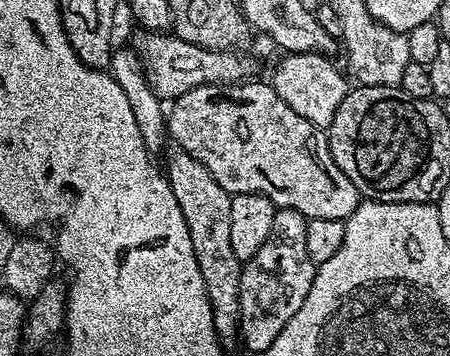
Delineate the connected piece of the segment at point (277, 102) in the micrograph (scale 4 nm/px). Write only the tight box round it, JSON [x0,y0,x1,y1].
[166,83,360,221]

